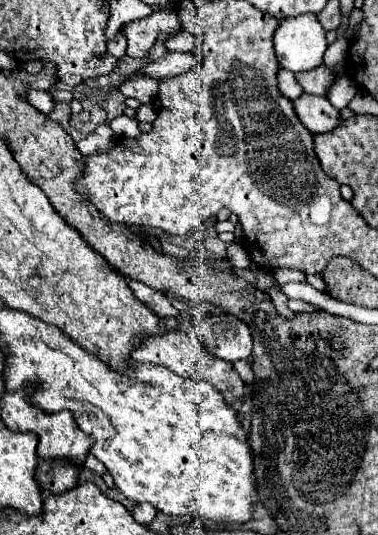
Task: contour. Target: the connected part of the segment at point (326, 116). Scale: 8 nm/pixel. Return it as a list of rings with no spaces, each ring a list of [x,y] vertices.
[[[303,94],[293,104],[299,120],[303,122],[303,126],[307,126],[311,134],[331,132],[341,122],[339,110],[325,96]]]

